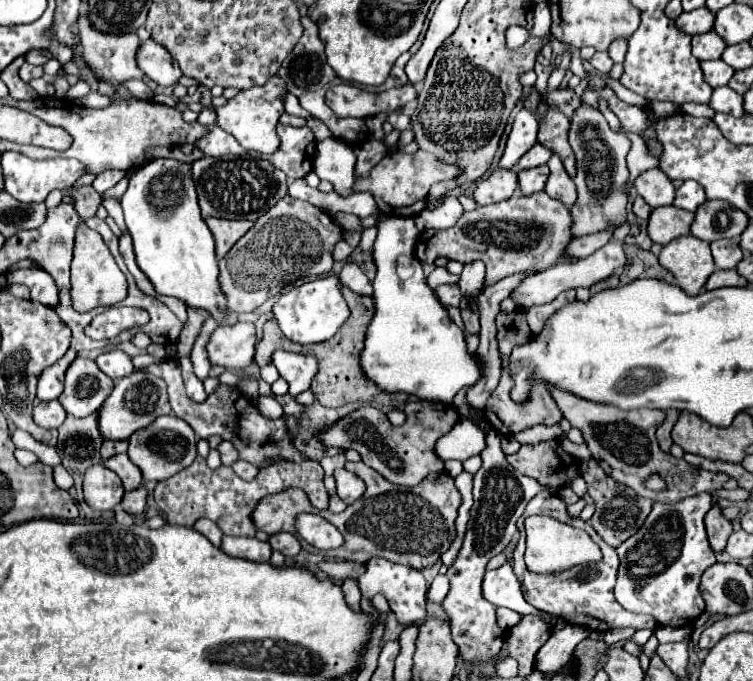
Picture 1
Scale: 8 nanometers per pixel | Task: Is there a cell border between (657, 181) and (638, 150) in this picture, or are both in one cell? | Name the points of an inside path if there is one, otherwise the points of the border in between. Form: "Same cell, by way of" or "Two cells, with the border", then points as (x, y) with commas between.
Two cells, with the border (632, 186), (633, 181), (638, 176), (640, 176), (640, 174), (643, 174), (644, 172), (646, 172), (646, 170), (656, 168)

